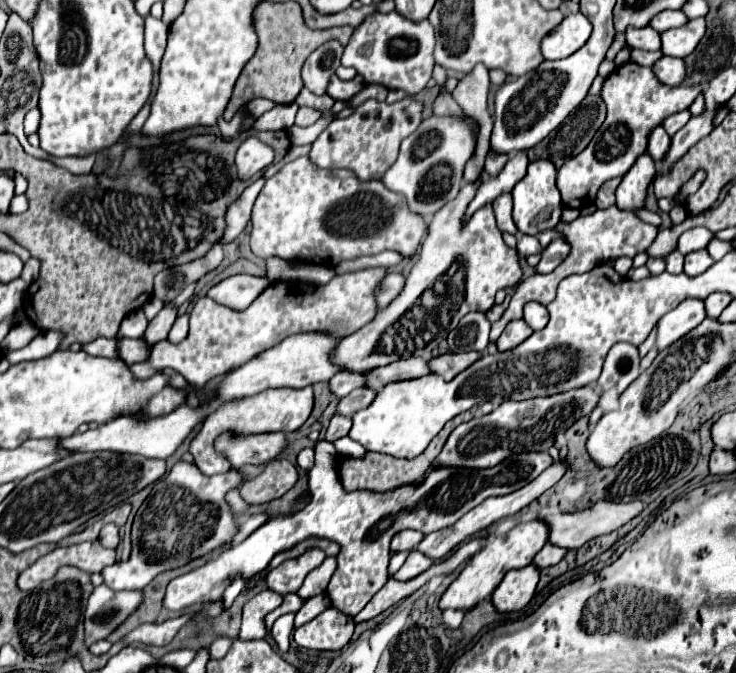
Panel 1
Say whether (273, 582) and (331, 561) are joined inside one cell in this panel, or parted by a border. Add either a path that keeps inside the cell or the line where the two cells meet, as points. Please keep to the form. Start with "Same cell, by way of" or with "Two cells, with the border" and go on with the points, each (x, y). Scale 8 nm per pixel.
Two cells, with the border (298, 593), (307, 574), (311, 570), (317, 569), (317, 566), (320, 566), (326, 557)

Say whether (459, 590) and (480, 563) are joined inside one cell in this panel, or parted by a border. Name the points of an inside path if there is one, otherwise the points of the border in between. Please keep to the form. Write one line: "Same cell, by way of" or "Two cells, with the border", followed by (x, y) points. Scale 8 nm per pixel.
Same cell, by way of (467, 576)

